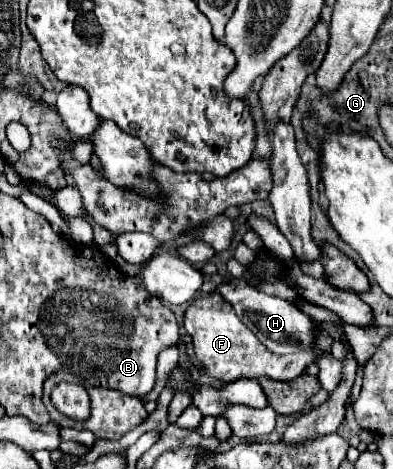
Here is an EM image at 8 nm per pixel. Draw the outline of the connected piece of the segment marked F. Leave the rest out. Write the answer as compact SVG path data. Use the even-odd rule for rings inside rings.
M217 293L195 297L185 311L183 327L193 337L195 355L197 355L201 367L207 371L209 377L213 377L215 381L221 381L221 383L231 383L231 381L243 379L243 377L247 377L247 379L269 377L269 379L277 379L277 381L291 381L291 379L303 375L303 371L311 363L315 363L321 355L331 355L331 345L335 341L329 333L325 333L315 323L313 325L315 345L311 349L301 349L299 353L285 355L285 357L275 355L255 337L255 333L251 333L251 329L247 329L247 325L243 325L239 321L239 317L231 309L231 305L225 299L221 299Z

